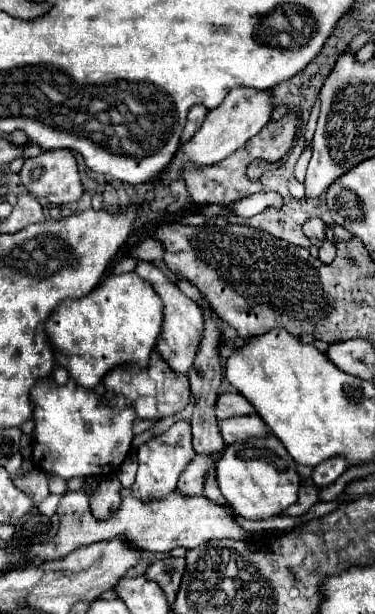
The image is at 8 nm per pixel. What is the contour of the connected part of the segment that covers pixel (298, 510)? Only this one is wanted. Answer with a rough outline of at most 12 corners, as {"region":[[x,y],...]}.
{"region":[[301,485],[299,501],[283,515],[305,515],[317,501],[319,489]]}

